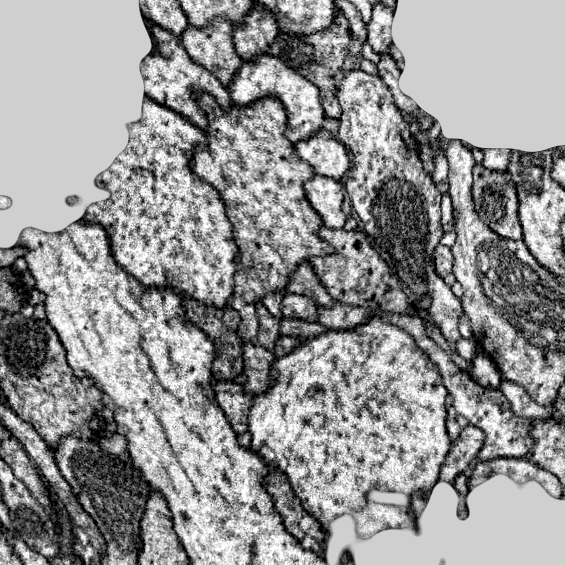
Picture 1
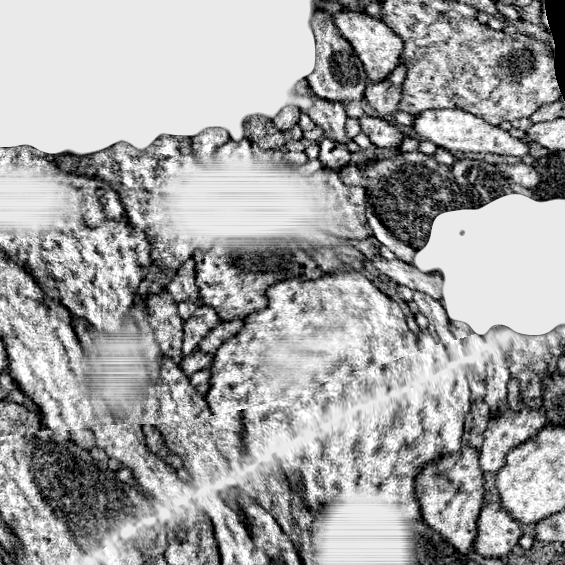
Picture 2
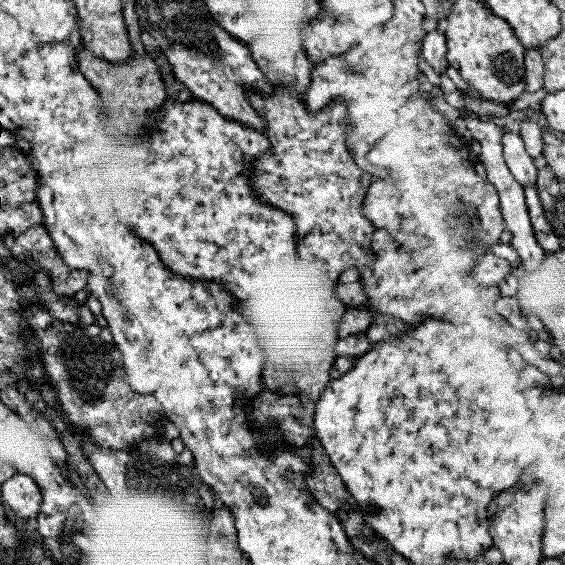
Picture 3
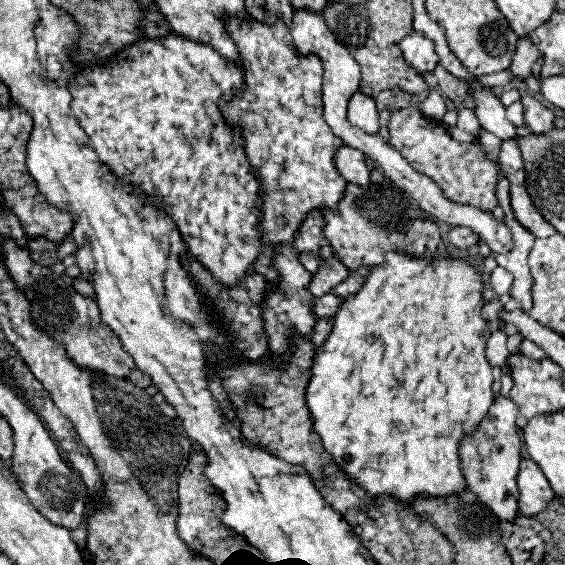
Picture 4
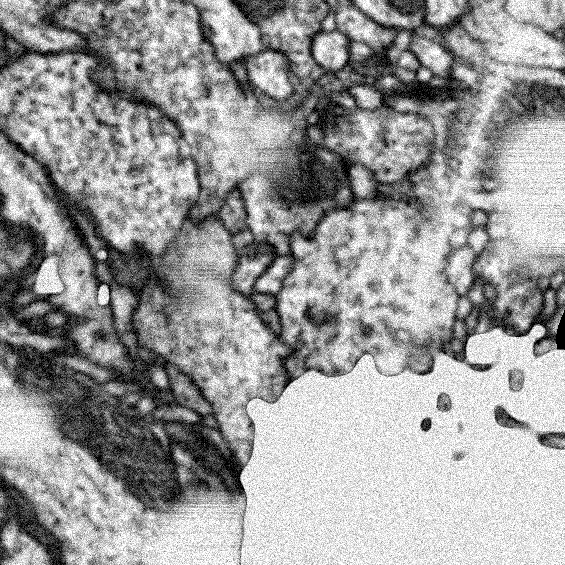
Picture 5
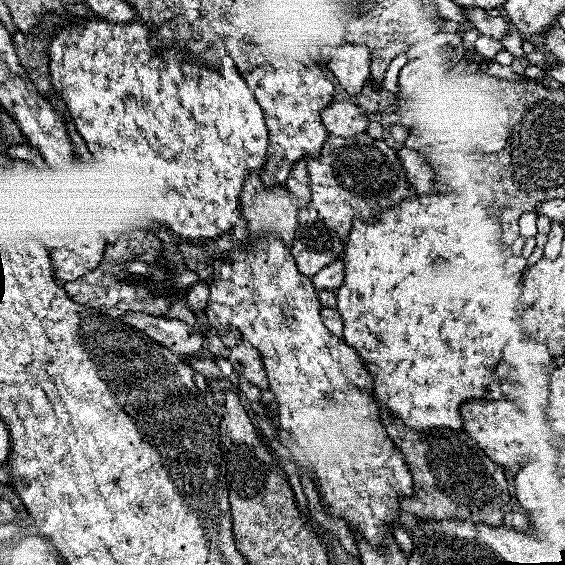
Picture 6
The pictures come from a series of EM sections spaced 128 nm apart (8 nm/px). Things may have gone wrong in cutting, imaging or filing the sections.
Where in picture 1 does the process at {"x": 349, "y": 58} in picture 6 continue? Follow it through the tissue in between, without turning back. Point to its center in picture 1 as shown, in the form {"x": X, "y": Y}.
{"x": 329, "y": 157}

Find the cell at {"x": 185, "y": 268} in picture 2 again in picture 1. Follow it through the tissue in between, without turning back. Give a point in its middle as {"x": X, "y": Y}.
{"x": 305, "y": 283}

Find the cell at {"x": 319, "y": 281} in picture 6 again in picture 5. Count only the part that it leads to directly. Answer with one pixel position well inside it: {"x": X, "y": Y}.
{"x": 270, "y": 282}

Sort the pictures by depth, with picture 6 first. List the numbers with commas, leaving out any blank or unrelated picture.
6, 5, 2, 4, 3, 1

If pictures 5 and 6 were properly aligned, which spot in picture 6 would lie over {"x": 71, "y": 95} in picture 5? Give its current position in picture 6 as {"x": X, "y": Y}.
{"x": 144, "y": 80}

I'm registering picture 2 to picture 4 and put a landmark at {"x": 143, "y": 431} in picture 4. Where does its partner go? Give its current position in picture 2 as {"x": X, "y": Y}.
{"x": 97, "y": 516}

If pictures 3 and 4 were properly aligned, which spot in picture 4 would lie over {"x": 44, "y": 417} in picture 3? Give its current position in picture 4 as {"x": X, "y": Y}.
{"x": 16, "y": 362}

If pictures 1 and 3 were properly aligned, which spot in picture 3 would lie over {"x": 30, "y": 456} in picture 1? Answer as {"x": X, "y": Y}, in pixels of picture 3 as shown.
{"x": 89, "y": 481}

